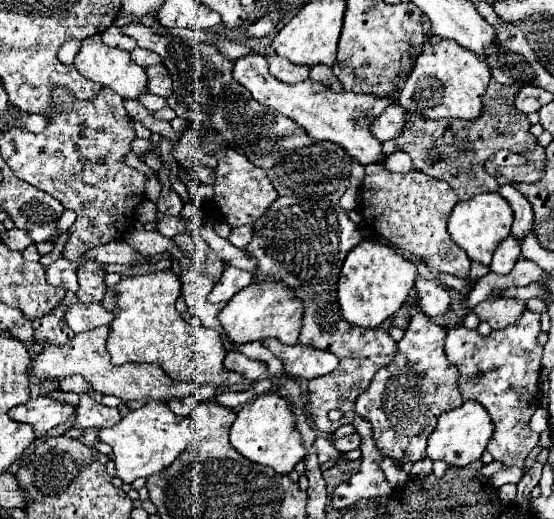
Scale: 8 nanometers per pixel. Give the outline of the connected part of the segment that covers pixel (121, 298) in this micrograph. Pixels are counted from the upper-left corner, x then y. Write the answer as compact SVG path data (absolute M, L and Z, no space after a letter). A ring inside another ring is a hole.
M155 272L145 276L125 276L119 284L105 290L101 306L115 314L107 338L107 350L113 364L149 362L159 364L173 382L193 382L197 386L233 386L243 382L241 374L229 372L223 366L227 350L219 334L205 326L191 326L175 310L181 282L173 272Z

